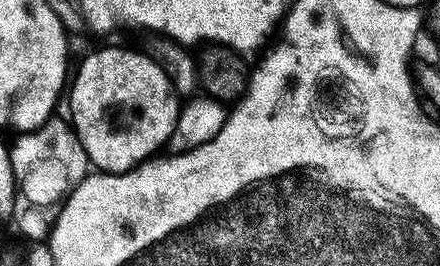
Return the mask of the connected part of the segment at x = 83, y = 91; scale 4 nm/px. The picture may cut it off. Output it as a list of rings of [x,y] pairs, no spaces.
[[[103,45],[100,50],[94,50],[82,63],[78,66],[78,75],[73,75],[72,81],[68,86],[68,98],[70,94],[70,114],[69,121],[73,125],[73,130],[78,134],[80,144],[83,145],[84,152],[89,158],[89,165],[97,168],[99,171],[108,174],[123,174],[129,170],[133,170],[135,166],[142,165],[143,162],[155,157],[159,153],[161,146],[165,147],[170,141],[172,132],[176,128],[176,120],[178,119],[178,111],[180,109],[180,95],[174,90],[173,84],[170,83],[170,78],[166,71],[162,69],[161,61],[149,58],[146,54],[141,54],[138,50],[130,50],[126,46],[108,47]]]

